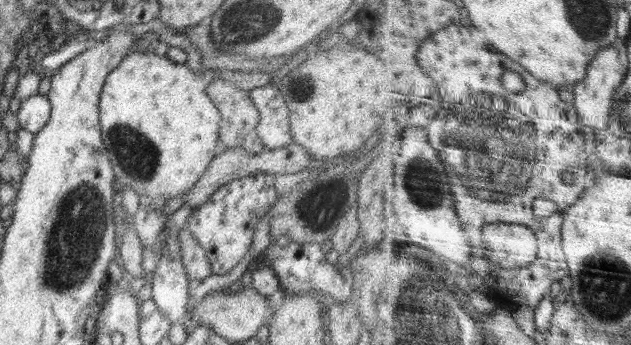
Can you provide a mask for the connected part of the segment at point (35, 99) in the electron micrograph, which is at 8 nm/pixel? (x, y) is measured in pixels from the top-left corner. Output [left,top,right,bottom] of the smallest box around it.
[17,93,51,135]

